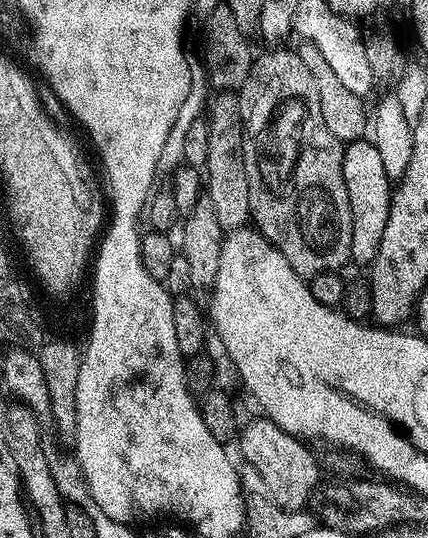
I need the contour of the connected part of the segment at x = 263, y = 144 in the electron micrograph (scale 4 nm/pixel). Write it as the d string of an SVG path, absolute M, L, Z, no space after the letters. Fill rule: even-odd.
M276 47L273 53L264 53L255 58L253 67L252 67L252 77L254 78L254 82L256 81L256 85L260 90L256 93L256 98L252 101L252 106L247 106L246 109L246 120L244 122L244 162L246 163L246 179L250 183L250 207L248 208L248 212L250 214L250 221L253 226L269 241L269 243L275 247L278 251L282 251L282 255L286 255L286 263L290 263L290 267L294 267L294 271L298 274L299 277L303 277L305 279L311 279L314 275L318 275L319 273L330 273L333 271L343 270L343 265L346 266L350 261L350 231L352 230L352 216L350 215L350 199L346 195L346 183L342 179L342 159L344 158L344 145L335 137L334 135L330 135L330 131L326 127L326 123L322 119L322 111L320 110L320 104L318 103L318 87L314 83L314 79L310 75L310 71L306 71L306 63L302 63L302 59L300 58L299 52L293 51L292 53L288 49L280 49L284 47Z

